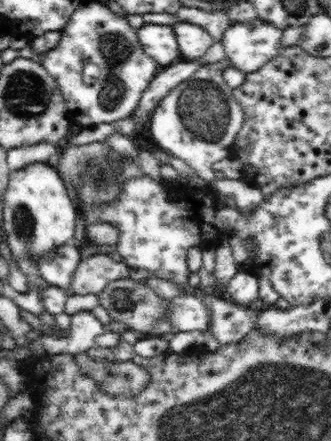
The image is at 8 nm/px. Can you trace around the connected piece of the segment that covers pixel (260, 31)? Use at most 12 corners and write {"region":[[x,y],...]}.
{"region":[[256,17],[222,35],[231,66],[248,74],[283,49],[283,30]]}

